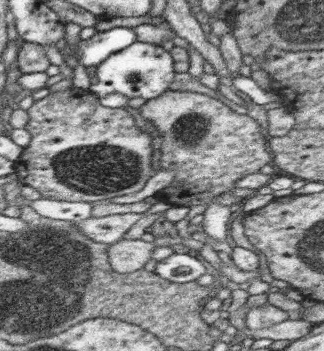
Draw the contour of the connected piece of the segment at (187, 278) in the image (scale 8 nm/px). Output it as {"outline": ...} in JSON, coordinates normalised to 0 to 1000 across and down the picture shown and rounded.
{"outline":[[[537,721],[481,755],[478,778],[522,803],[565,809],[608,801],[636,778],[636,761],[611,744],[608,724]]]}

